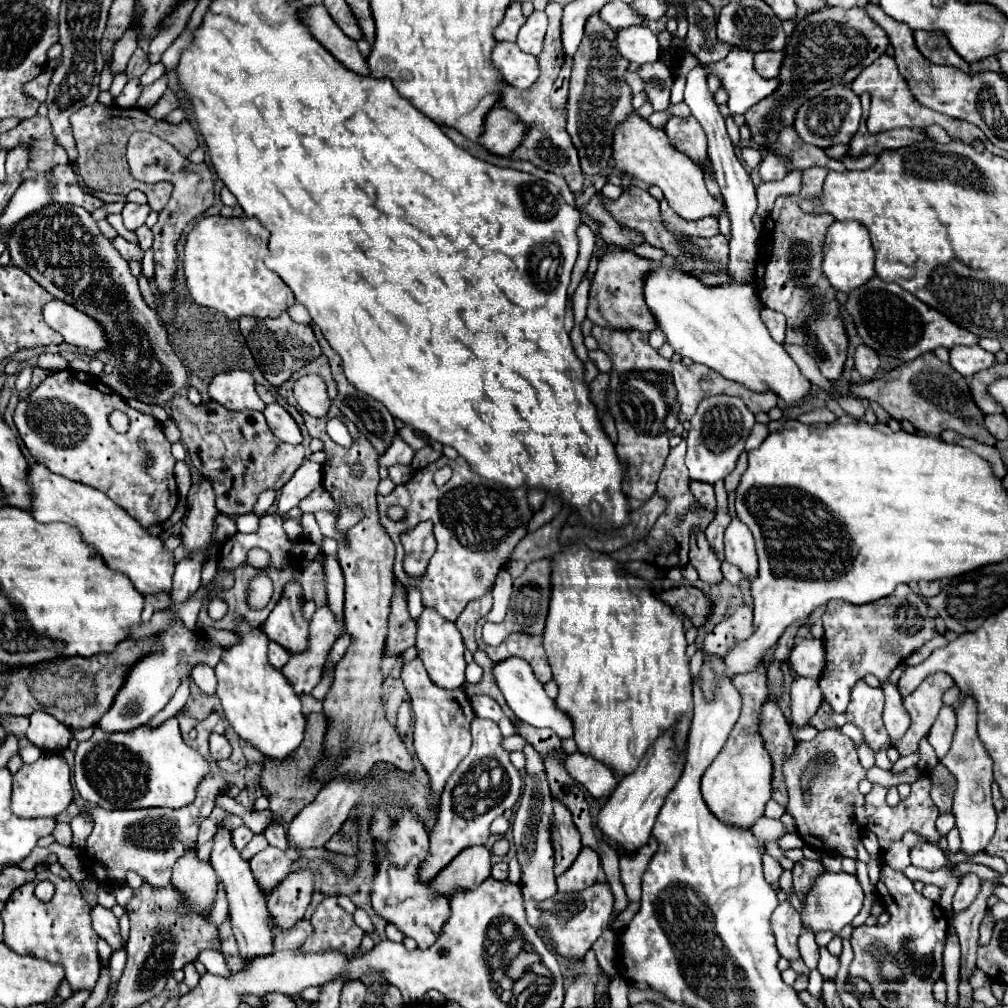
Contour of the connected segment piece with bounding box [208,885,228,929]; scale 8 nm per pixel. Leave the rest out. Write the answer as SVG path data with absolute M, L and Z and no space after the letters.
M218 885L218 897L216 897L216 903L214 903L214 907L212 907L212 913L210 913L210 923L216 927L216 929L220 929L222 927L222 923L228 919L228 903L226 903L226 899L224 899L224 889Z

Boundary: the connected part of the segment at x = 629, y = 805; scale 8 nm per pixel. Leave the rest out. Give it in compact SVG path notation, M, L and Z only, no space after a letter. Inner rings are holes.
M664 733L650 749L648 755L640 761L640 767L636 773L626 775L620 779L616 791L612 797L602 805L598 819L596 819L596 829L610 841L616 843L620 855L634 855L642 845L648 843L652 835L652 827L656 821L656 815L668 795L668 791L676 785L678 777L682 775L686 755L676 755L674 753L674 743L672 743L672 733Z

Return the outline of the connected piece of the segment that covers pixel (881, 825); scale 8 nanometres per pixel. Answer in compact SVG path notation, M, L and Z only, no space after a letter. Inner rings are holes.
M922 771L920 779L912 783L910 795L904 801L900 801L896 807L888 807L886 805L886 791L884 791L884 787L878 785L878 783L872 785L872 791L866 795L868 831L876 833L882 849L888 849L892 843L900 841L906 831L914 831L914 833L922 835L924 839L928 839L930 843L938 843L942 839L942 835L936 829L936 819L938 819L940 811L938 811L938 807L934 805L932 797L930 797L930 787L932 787L930 775L928 775L928 771Z

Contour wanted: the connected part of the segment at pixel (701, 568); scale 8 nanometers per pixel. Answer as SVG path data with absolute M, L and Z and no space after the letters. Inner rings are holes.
M704 531L690 535L690 563L696 567L702 581L716 583L722 579L720 559L716 557L716 551L710 547Z

